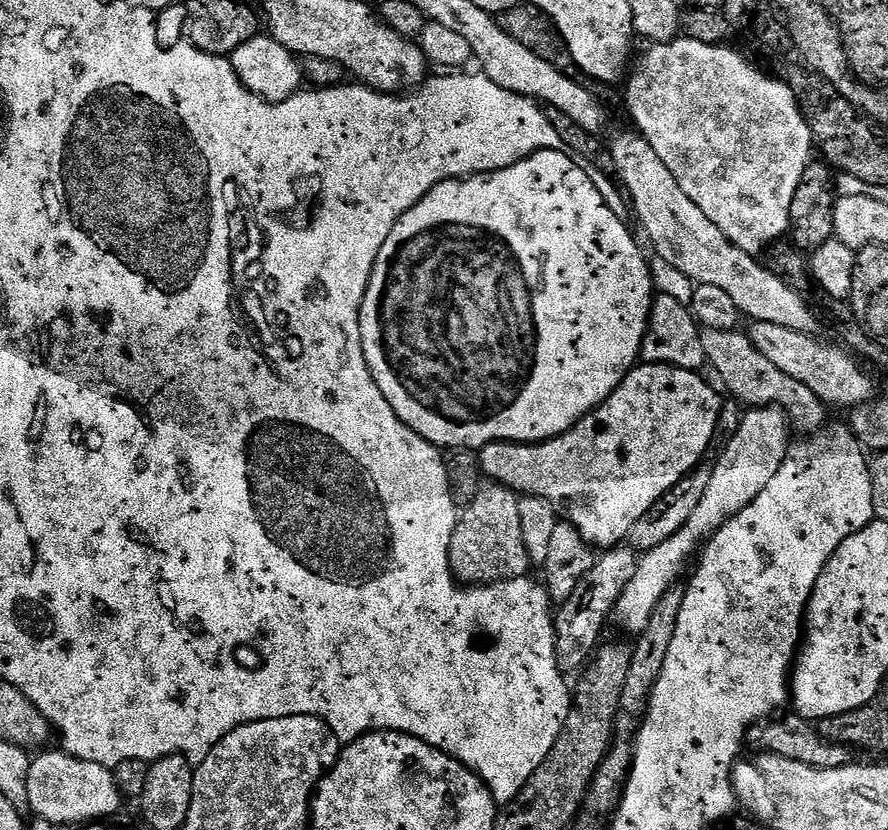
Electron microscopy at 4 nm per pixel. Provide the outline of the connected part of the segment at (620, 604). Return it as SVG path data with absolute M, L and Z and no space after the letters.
M775 406L752 408L743 413L738 430L733 436L727 437L725 444L728 445L724 453L712 464L710 486L706 486L702 502L694 506L694 514L690 514L685 524L670 538L666 538L662 546L650 549L639 557L634 578L630 578L626 590L622 590L622 598L618 598L616 603L614 624L633 634L641 634L646 630L658 602L678 584L678 578L687 570L692 555L694 560L727 520L732 520L742 510L746 510L746 506L750 506L754 498L758 498L758 494L770 486L774 474L782 470L782 462L786 462L793 440L793 429L788 415L782 409Z

